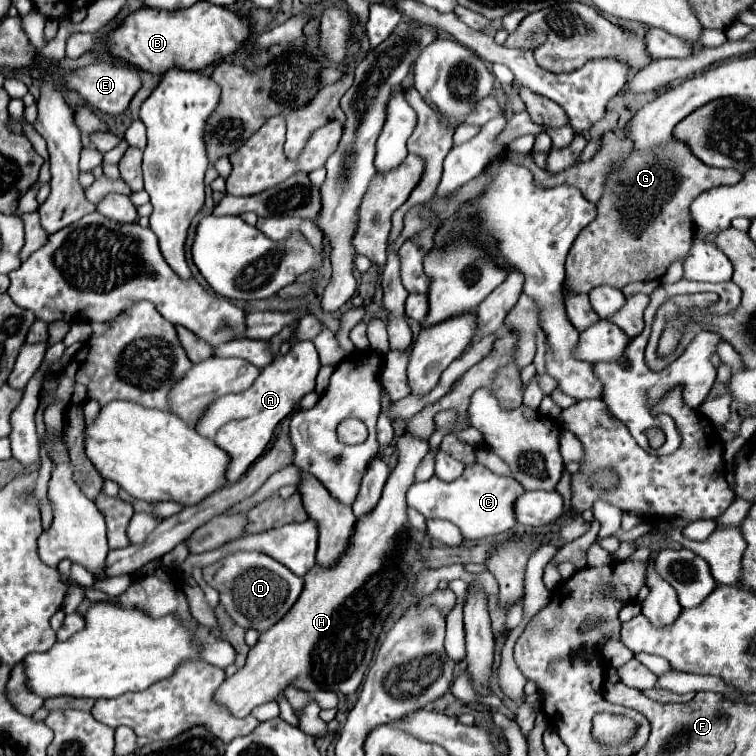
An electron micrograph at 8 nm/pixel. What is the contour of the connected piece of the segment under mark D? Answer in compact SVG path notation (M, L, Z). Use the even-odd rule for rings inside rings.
M236 551L226 555L204 569L204 581L220 593L220 603L236 625L260 633L268 631L292 609L304 587L304 581L288 567L258 551Z

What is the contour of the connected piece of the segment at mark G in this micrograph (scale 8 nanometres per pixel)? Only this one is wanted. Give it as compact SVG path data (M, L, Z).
M670 137L668 145L660 145L660 149L652 149L652 153L636 153L636 149L632 149L630 155L618 161L608 173L604 193L596 201L596 219L588 225L588 229L584 229L584 233L580 233L580 237L576 237L576 245L572 245L568 253L564 285L576 293L590 293L602 285L622 289L628 283L662 279L674 261L686 259L692 245L694 225L690 221L688 205L694 197L712 187L734 185L740 179L740 173L734 169L712 169L704 165L698 157L692 157L688 145L684 145L684 141L676 141L676 137Z

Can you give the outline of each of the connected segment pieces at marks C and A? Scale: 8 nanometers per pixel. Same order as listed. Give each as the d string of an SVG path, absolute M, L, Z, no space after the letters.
M468 465L456 481L440 481L430 477L424 483L414 483L408 489L408 507L422 513L426 519L446 519L454 523L466 539L486 539L510 531L516 525L512 505L524 493L524 487L508 475L496 475L484 465Z
M296 341L286 355L278 355L270 365L266 365L246 391L224 395L208 407L204 417L198 421L196 431L202 437L212 439L230 455L232 463L228 467L228 483L236 483L248 471L248 467L264 453L272 441L276 425L286 415L290 415L290 411L306 393L314 391L318 371L320 359L314 343Z

